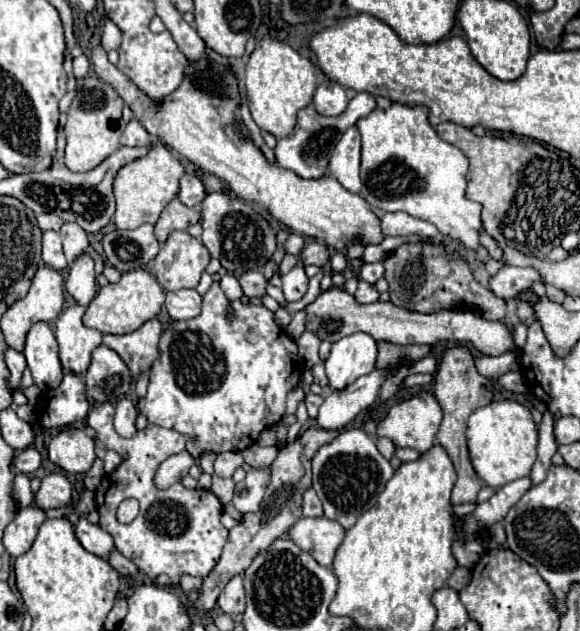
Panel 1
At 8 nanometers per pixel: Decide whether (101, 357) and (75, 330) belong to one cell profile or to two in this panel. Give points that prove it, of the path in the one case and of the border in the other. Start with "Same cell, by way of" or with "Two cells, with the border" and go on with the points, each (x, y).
Two cells, with the border (83, 376), (88, 371), (89, 365), (91, 364), (92, 352), (98, 346), (100, 346), (100, 344), (103, 343)

